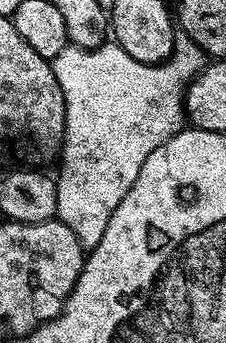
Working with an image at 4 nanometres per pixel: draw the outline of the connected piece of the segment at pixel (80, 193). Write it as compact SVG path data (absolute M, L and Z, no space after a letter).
M180 37L176 40L176 47L172 50L172 56L165 59L162 63L134 61L134 57L130 57L130 53L126 53L126 49L122 49L120 44L115 41L105 42L103 46L96 48L82 48L69 45L64 47L62 53L58 53L50 62L54 69L54 77L58 77L58 85L62 85L62 93L66 101L64 141L58 152L60 175L57 174L55 176L56 188L58 189L56 218L61 223L65 223L75 233L78 241L84 248L91 249L98 245L98 241L102 241L102 233L106 233L106 225L110 225L110 217L114 213L114 209L118 209L122 197L126 197L126 193L130 193L130 185L134 185L134 180L138 178L138 173L142 173L142 165L146 165L146 157L150 157L150 153L154 153L154 149L158 149L158 145L162 145L171 135L177 135L179 131L185 130L186 112L184 110L184 92L186 85L191 83L204 70L206 56L204 50L200 48L199 43L195 43L187 37Z

